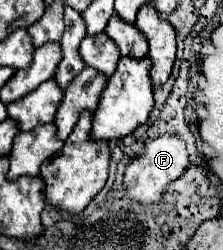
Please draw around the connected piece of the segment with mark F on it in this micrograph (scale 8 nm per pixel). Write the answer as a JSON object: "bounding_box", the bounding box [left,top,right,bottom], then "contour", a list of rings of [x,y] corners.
{"bounding_box":[125,133,191,203],"contour":[[[165,133],[157,139],[147,139],[145,141],[145,149],[141,155],[137,155],[125,171],[125,189],[129,193],[129,197],[137,203],[159,203],[161,193],[167,189],[169,183],[173,183],[179,175],[183,175],[187,171],[187,165],[191,165],[189,161],[189,153],[187,153],[187,143],[173,133]]]}

